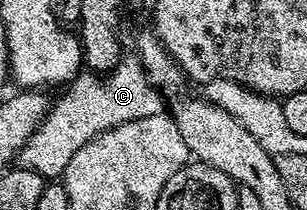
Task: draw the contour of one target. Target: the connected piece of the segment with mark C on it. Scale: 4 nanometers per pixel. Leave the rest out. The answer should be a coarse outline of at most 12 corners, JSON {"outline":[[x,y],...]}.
{"outline":[[138,58],[80,73],[48,106],[18,166],[58,180],[73,153],[164,114]]}

